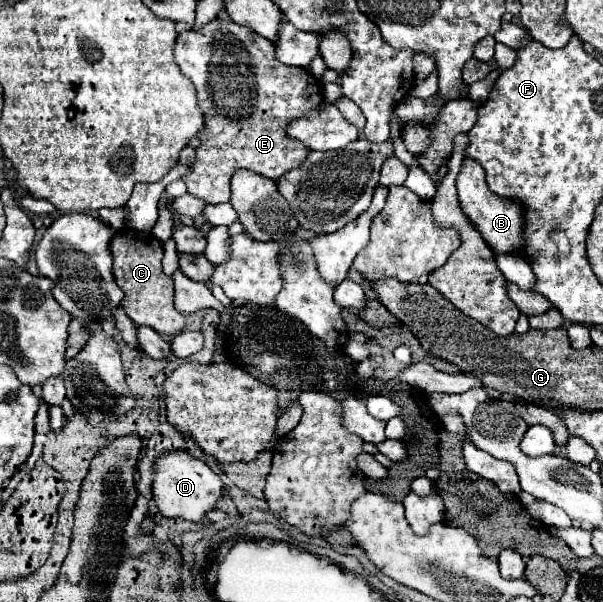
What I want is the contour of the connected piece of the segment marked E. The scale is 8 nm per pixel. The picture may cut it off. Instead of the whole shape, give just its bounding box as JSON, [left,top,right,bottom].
[174,16,324,204]

